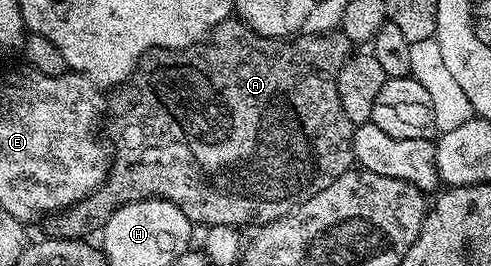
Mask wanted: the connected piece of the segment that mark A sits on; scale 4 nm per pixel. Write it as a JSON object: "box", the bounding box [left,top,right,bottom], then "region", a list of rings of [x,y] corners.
{"box":[42,16,354,240],"region":[[[229,16],[225,22],[220,22],[205,36],[201,42],[196,42],[192,46],[187,46],[181,50],[171,50],[170,48],[162,48],[161,46],[155,47],[151,50],[147,50],[143,56],[140,58],[139,64],[136,65],[136,70],[133,72],[129,78],[123,82],[118,87],[115,87],[111,91],[110,97],[106,102],[106,114],[107,122],[106,126],[112,129],[112,142],[110,141],[110,169],[108,171],[108,177],[105,178],[104,183],[95,190],[90,196],[86,196],[81,202],[76,202],[74,205],[68,207],[67,210],[59,211],[51,216],[45,217],[43,219],[42,225],[44,225],[43,233],[50,238],[79,238],[81,240],[87,239],[88,234],[103,231],[106,220],[110,220],[110,216],[114,216],[114,212],[118,212],[118,208],[122,208],[126,204],[131,202],[137,202],[142,200],[142,196],[147,196],[147,198],[165,198],[165,196],[170,196],[170,202],[173,202],[178,208],[182,208],[182,212],[192,221],[194,224],[202,224],[201,227],[207,228],[210,226],[234,226],[237,228],[245,228],[251,222],[256,222],[255,224],[263,224],[266,222],[273,222],[278,220],[282,216],[286,216],[291,212],[291,210],[296,209],[296,207],[302,205],[310,196],[314,196],[318,192],[322,192],[322,188],[326,188],[333,180],[337,178],[339,174],[344,174],[346,171],[353,169],[354,159],[352,157],[352,132],[354,129],[354,124],[350,120],[350,116],[346,116],[346,112],[342,112],[342,104],[338,100],[338,72],[342,68],[342,64],[350,55],[353,53],[354,45],[347,36],[341,32],[329,32],[326,34],[301,34],[295,40],[289,40],[287,38],[263,38],[258,32],[254,32],[250,27],[247,26],[245,22],[240,21],[239,17]]]}

